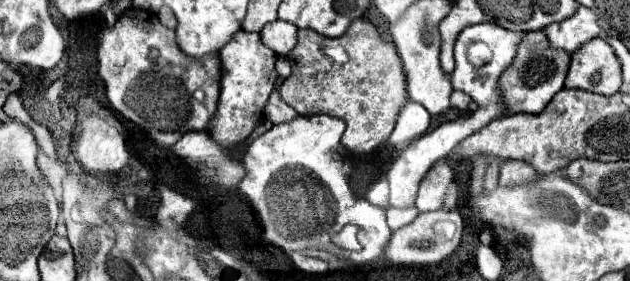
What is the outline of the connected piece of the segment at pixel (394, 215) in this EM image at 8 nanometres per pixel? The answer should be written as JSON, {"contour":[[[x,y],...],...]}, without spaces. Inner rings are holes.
{"contour":[[[414,206],[408,208],[408,210],[390,208],[390,210],[388,210],[388,226],[390,226],[390,230],[398,230],[398,228],[410,224],[416,216],[418,216],[418,210],[416,210]]]}

